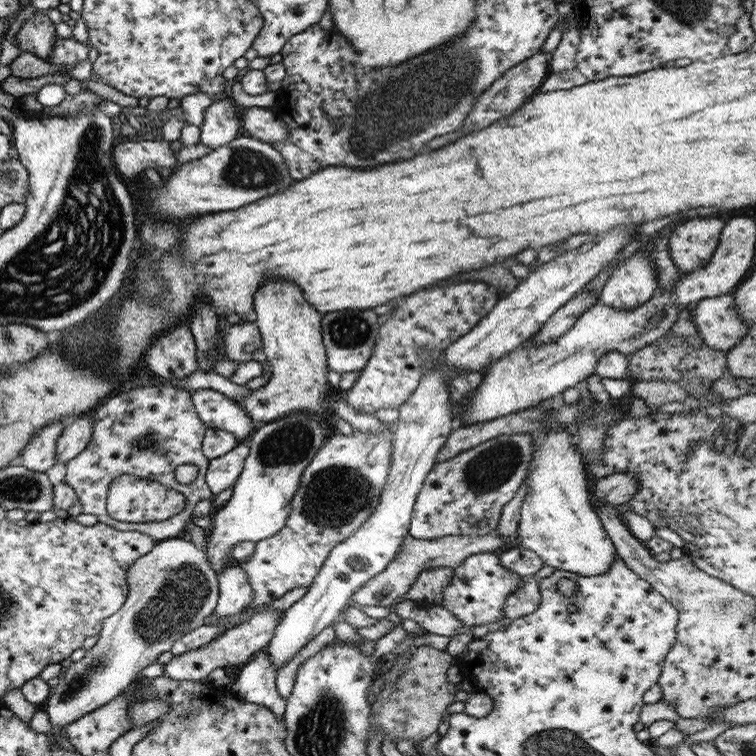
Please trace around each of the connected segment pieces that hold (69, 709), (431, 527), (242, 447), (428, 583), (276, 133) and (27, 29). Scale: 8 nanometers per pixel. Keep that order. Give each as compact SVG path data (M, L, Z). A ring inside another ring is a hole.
M181 536L158 541L150 551L129 566L125 582L127 594L124 603L111 616L103 620L97 641L85 651L81 660L71 662L68 668L62 669L57 686L50 688L49 698L41 705L57 735L62 736L62 728L67 724L95 708L100 708L115 696L128 690L140 679L141 670L146 665L155 663L159 654L170 650L175 640L179 640L186 632L205 624L219 597L217 574L209 567L206 554L197 549L191 541L181 539Z
M505 433L473 445L446 462L433 464L412 506L409 536L434 539L444 536L485 535L497 528L501 509L521 486L533 454L532 433Z
M241 443L235 445L224 456L208 460L204 481L213 496L233 486L243 468L247 454L247 443Z
M433 567L422 570L417 575L417 579L411 583L407 592L401 595L401 598L421 604L426 602L430 606L439 606L439 603L441 603L441 589L451 579L452 570L451 567Z
M263 107L242 108L241 133L257 138L267 143L281 141L287 135L285 120L280 119L275 112Z
M35 9L33 17L19 26L13 43L21 53L30 52L45 61L51 56L55 38L55 25L42 10Z

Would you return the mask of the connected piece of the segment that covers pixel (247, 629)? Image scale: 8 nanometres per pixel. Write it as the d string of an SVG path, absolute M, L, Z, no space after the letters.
M265 609L253 613L247 620L231 626L221 636L213 638L209 644L205 644L201 648L195 648L195 650L183 652L179 656L173 655L171 660L163 665L164 672L162 676L172 680L202 681L215 668L247 663L247 661L251 660L250 656L270 642L273 630L275 630L281 614L283 614L283 611L279 611L279 609Z

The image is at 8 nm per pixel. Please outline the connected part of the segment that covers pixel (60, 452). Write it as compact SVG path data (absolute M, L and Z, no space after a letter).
M74 417L68 420L57 437L55 457L56 461L67 463L71 458L80 454L91 440L93 418Z

